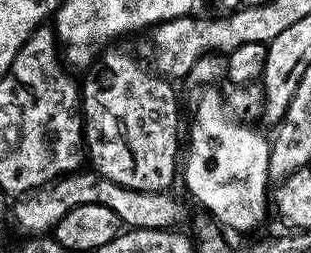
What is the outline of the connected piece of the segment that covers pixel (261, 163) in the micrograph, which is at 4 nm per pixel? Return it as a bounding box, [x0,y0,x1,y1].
[181,87,271,233]

